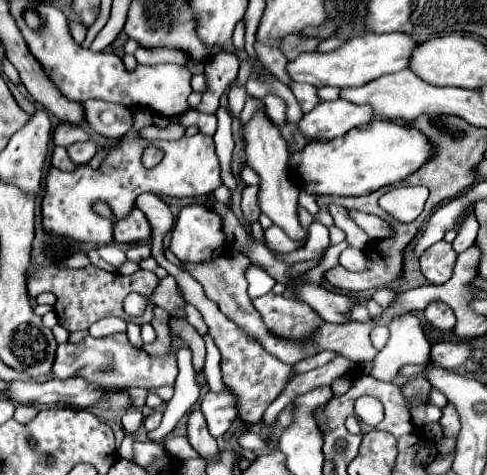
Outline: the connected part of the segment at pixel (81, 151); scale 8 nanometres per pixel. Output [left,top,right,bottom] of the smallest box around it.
[66,140,98,164]

